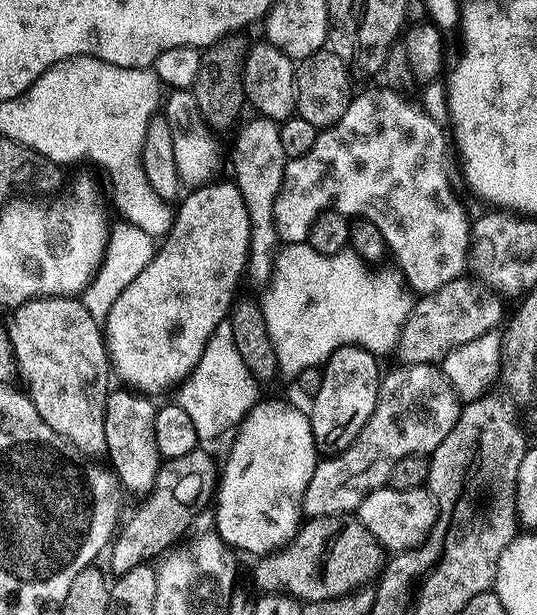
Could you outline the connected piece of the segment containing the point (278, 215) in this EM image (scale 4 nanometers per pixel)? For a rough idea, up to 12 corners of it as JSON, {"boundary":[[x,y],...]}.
{"boundary":[[373,86],[285,163],[273,222],[305,243],[344,172],[407,287],[465,275],[445,129]]}

